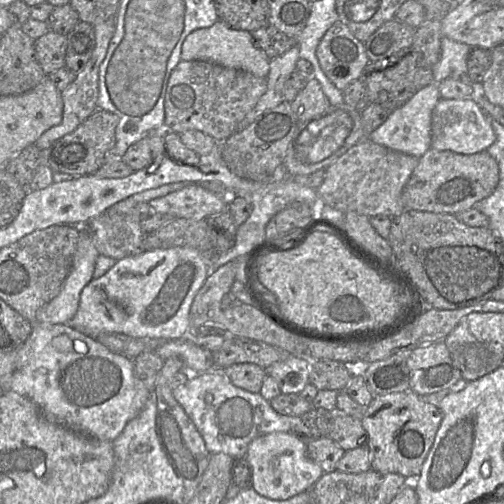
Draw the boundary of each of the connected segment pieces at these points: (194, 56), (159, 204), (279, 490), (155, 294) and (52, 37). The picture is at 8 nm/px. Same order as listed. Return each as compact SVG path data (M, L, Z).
M219 20L210 27L196 29L188 34L182 43L180 58L182 61L210 61L264 78L270 69L270 59L254 45L251 32L232 29Z
M190 184L180 190L155 198L148 202L149 206L157 213L169 214L173 218L190 220L206 220L209 216L227 209L227 201L199 184Z
M272 432L256 437L249 443L245 458L251 468L251 487L272 500L287 500L309 491L324 474L322 468L308 458L306 443L291 432Z
M191 247L154 249L126 256L82 289L77 312L68 324L89 337L121 333L132 338L178 339L191 329L190 308L207 276L204 255Z
M48 31L34 41L37 61L45 75L65 67L66 36Z

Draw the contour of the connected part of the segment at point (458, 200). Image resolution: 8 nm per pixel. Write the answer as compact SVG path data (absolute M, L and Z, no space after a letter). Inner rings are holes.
M430 148L419 158L418 165L403 189L402 202L405 209L455 215L473 208L478 201L491 195L496 189L498 182L498 163L486 150L474 154L459 154L449 150Z

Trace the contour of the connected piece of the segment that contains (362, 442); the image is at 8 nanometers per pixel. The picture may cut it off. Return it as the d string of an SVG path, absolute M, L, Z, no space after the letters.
M337 409L336 412L331 412L327 436L345 451L367 445L367 432L361 419L337 412Z

